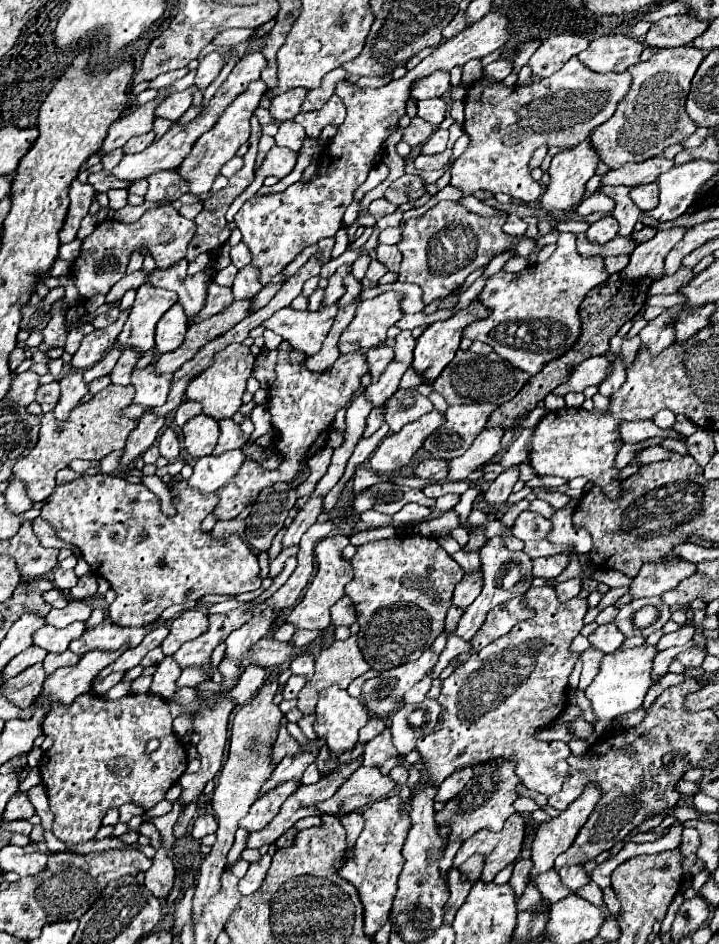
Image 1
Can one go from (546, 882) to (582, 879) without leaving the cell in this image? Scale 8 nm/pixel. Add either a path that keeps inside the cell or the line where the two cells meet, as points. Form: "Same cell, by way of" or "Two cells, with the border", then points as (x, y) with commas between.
Two cells, with the border (558, 872), (562, 884), (565, 887), (568, 887), (572, 892)

